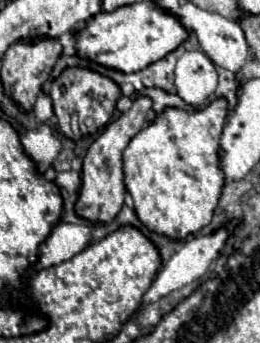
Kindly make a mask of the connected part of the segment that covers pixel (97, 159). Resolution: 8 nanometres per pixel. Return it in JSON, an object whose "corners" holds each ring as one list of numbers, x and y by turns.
{"corners":[[139,95,133,101,133,107,127,113,113,119,105,129,101,129,99,137,95,137,95,141,89,145,85,159,83,159,81,189,79,189,79,199,75,205,75,211,79,217,85,217,89,221,111,223,115,219,115,215,119,213,119,209,123,205,123,197,125,197,121,155,123,155,123,149,127,147,127,143,131,141,131,137,135,137,141,131,141,127,145,125,151,105,153,105,151,97]]}

